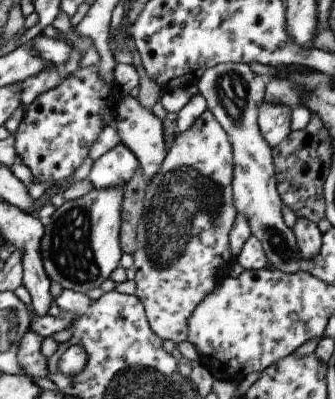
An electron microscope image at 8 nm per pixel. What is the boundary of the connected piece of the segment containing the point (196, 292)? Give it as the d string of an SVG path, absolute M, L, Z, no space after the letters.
M206 109L190 128L181 132L162 161L160 172L147 182L142 218L136 226L135 295L144 305L154 331L162 340L180 343L187 340L188 319L196 306L228 276L237 258L230 252L229 234L236 220L236 206L232 198L234 161L232 144L216 117Z

